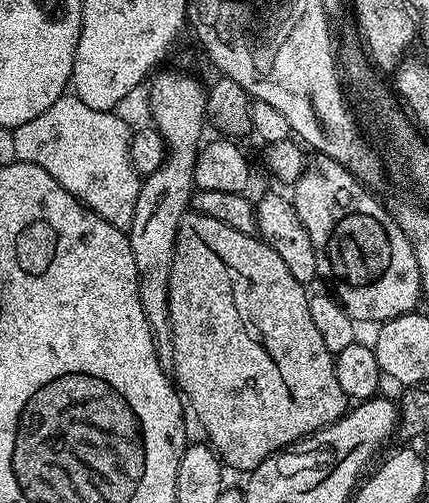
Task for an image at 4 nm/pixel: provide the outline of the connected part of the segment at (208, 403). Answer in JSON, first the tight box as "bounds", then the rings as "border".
{"bounds":[168,211,348,471],"border":[[[193,211],[187,212],[182,218],[176,235],[172,275],[168,283],[168,315],[172,331],[170,342],[174,364],[172,379],[179,394],[184,398],[189,412],[191,409],[195,419],[202,424],[207,437],[205,440],[229,468],[231,465],[232,468],[243,471],[255,469],[264,459],[293,446],[294,442],[301,441],[303,437],[311,436],[316,431],[336,423],[346,413],[348,398],[344,395],[344,391],[340,391],[340,382],[336,380],[334,354],[328,351],[328,347],[324,347],[324,339],[320,339],[320,334],[312,324],[312,314],[308,311],[309,302],[307,286],[293,277],[292,271],[288,271],[288,267],[284,264],[284,259],[280,259],[280,255],[276,255],[272,247],[265,245],[261,237],[254,233],[241,233],[228,227],[228,223],[219,223],[216,219],[208,219],[208,215],[200,215]]]}

